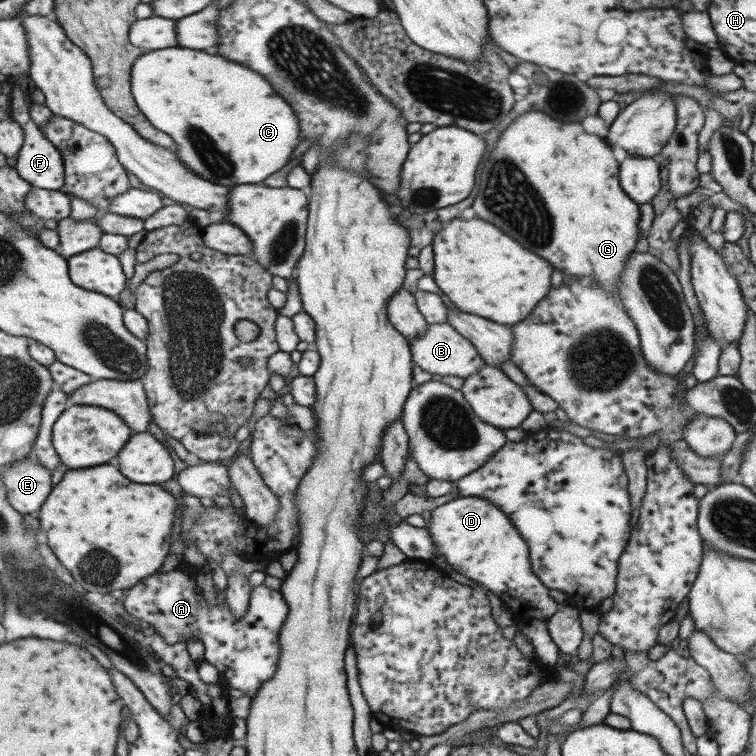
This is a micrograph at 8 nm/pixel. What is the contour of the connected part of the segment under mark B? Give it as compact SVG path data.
M448 322L428 324L428 331L424 337L408 342L411 346L413 364L432 375L460 376L465 379L487 365L482 356L478 355L477 349Z

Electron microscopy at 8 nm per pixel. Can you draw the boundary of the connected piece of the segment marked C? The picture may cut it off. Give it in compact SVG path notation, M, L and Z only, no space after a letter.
M180 46L144 51L133 64L131 93L152 126L172 136L178 146L175 150L178 159L190 171L217 185L234 187L266 180L290 162L300 142L300 120L292 106L274 92L272 84L248 66L216 55L214 51Z

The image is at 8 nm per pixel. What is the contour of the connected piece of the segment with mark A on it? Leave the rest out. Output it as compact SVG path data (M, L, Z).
M190 564L169 572L150 574L128 589L128 596L123 601L124 607L137 622L144 620L150 626L154 626L155 632L158 632L167 644L187 643L189 638L200 640L205 648L204 660L218 669L228 686L242 690L244 694L252 697L264 682L268 682L274 676L278 668L278 634L288 616L288 603L280 590L275 591L264 584L259 585L252 589L246 613L242 617L236 617L228 603L210 606L202 593L198 593L201 589L196 585L196 577L197 570Z

